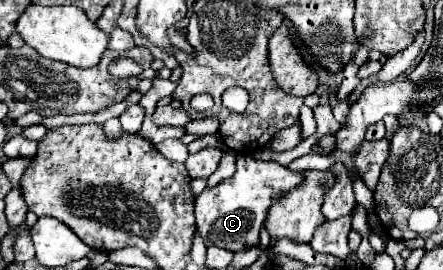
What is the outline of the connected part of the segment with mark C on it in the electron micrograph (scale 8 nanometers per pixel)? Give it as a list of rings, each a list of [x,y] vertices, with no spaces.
[[[238,154],[236,174],[220,182],[216,188],[206,188],[196,198],[196,226],[206,246],[218,246],[230,252],[244,252],[258,246],[260,228],[268,218],[268,210],[282,194],[304,184],[304,170],[290,170],[278,162],[256,160],[252,154]]]

